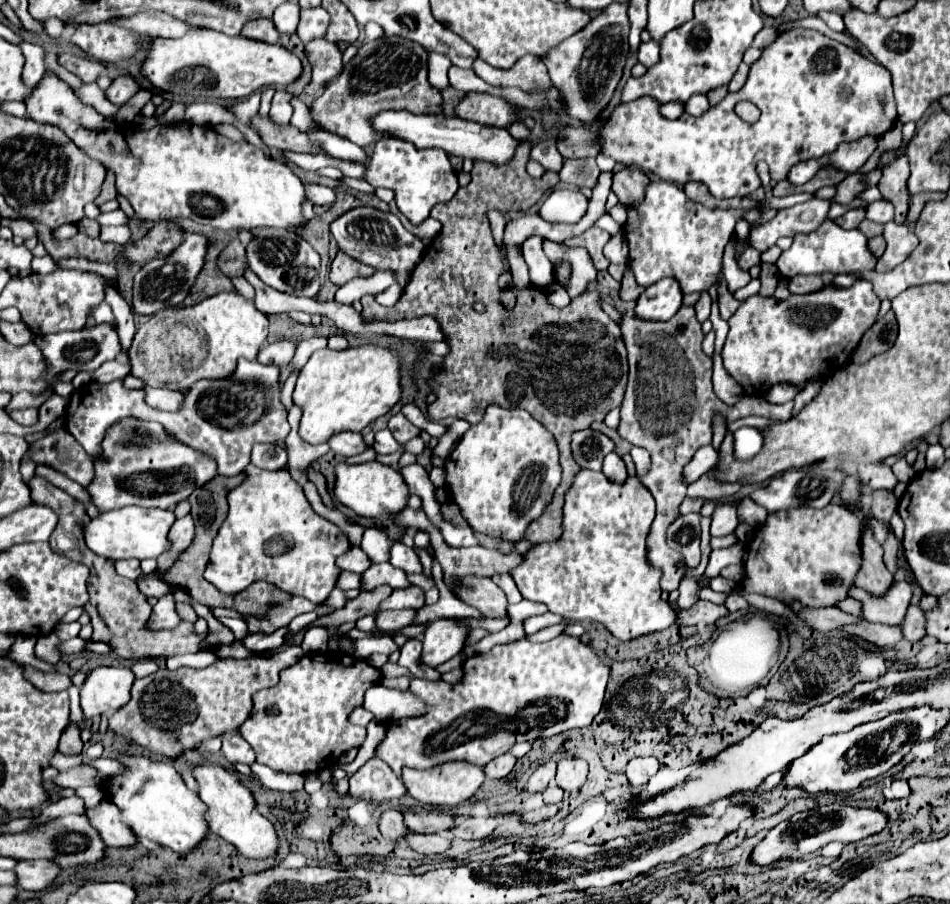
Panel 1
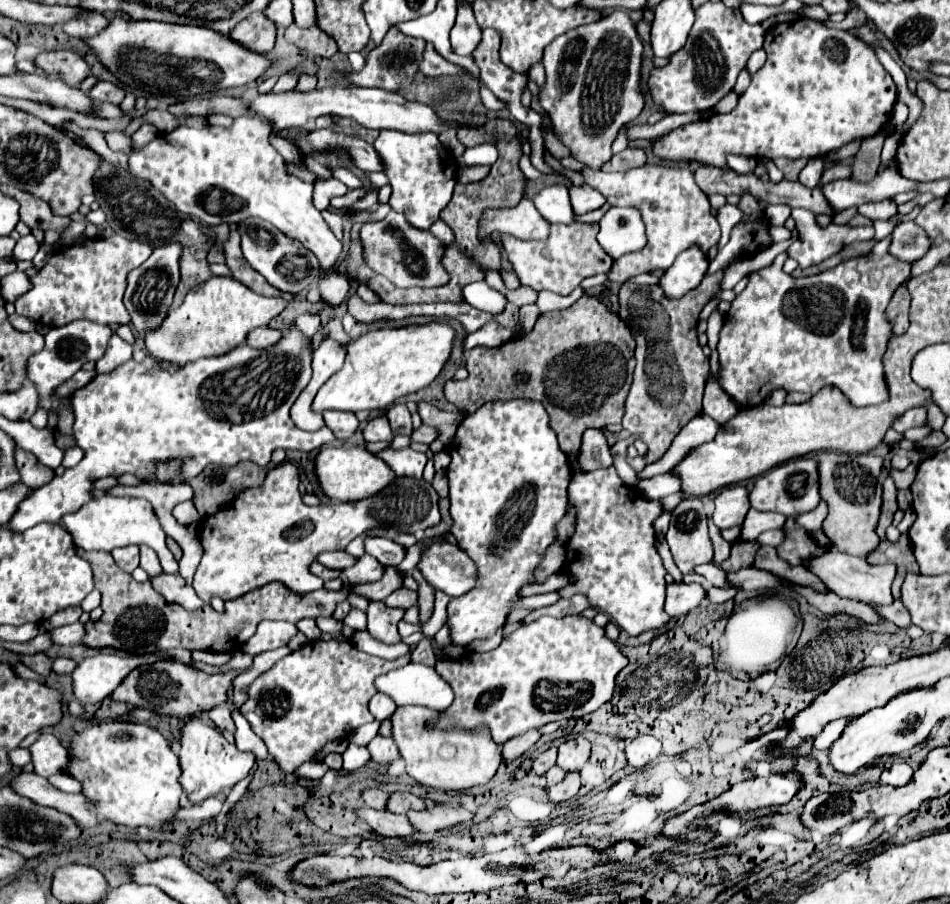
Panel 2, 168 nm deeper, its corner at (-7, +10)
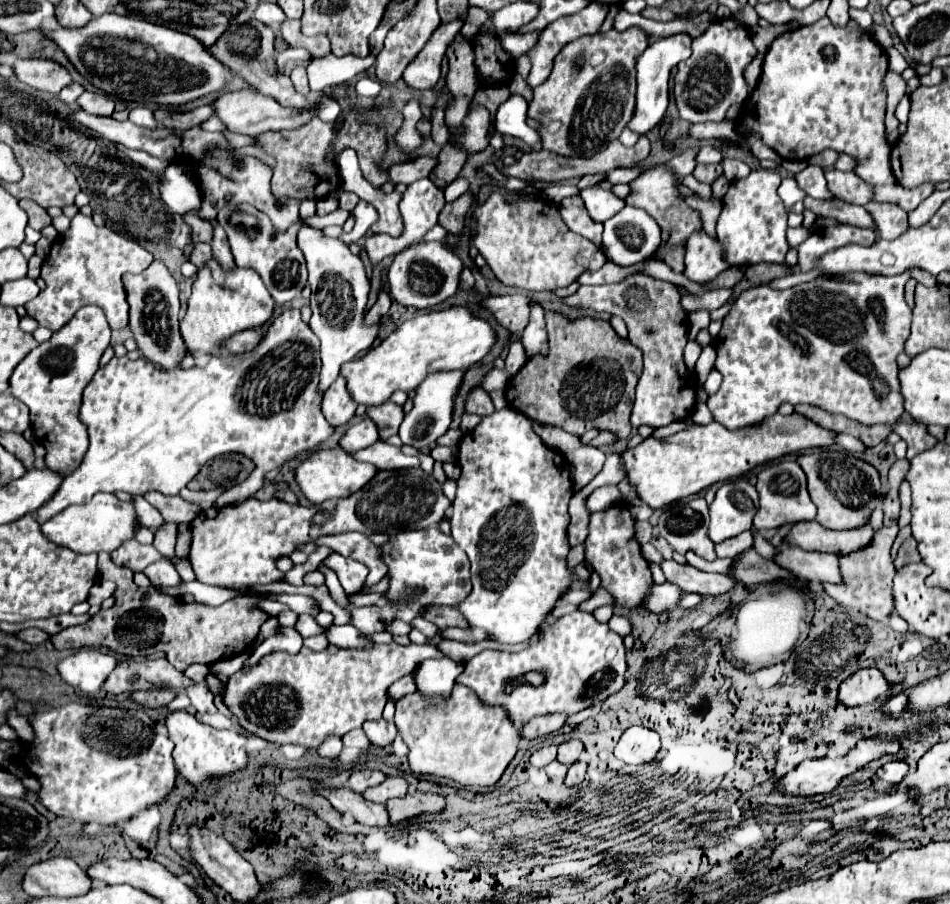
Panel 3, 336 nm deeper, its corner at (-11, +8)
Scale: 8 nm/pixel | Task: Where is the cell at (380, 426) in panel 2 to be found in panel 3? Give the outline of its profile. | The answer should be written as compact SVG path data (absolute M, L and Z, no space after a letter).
M364 417L360 423L350 425L344 433L344 437L338 441L338 445L346 451L346 453L354 453L360 451L368 445L372 445L378 439L378 431L376 425L372 423L372 419Z

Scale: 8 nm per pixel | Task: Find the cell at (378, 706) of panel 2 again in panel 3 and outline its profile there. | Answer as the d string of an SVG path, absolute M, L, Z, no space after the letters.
M412 671L412 673L408 673L408 675L404 675L402 679L398 679L398 681L390 687L388 695L390 695L390 697L394 697L394 699L398 701L398 699L400 699L400 697L404 697L406 693L414 693L414 691L416 691L416 681L412 679L412 675L414 675L414 671Z

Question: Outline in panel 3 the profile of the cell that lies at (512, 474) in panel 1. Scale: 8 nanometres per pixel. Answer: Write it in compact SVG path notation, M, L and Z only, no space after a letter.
M504 407L482 417L480 425L462 439L458 459L462 477L458 479L458 493L452 503L450 535L470 557L474 587L468 599L460 603L460 613L468 619L470 627L486 631L494 641L528 641L540 631L540 625L556 607L556 601L572 585L572 573L566 565L570 551L568 501L574 493L570 467L558 451L542 443L532 431L532 421L514 407Z

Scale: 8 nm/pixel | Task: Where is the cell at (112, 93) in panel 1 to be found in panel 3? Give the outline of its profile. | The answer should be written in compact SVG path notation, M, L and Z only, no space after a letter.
M82 93L76 99L78 107L92 113L92 115L100 115L100 117L110 117L114 111L114 99L104 95L104 93Z

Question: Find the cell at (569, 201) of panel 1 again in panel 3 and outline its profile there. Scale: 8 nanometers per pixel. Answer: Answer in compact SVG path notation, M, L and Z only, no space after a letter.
M590 187L590 189L582 189L580 191L584 203L586 203L586 209L590 213L590 217L598 223L606 221L608 217L616 215L626 203L624 199L616 197L612 191L606 191L602 187Z

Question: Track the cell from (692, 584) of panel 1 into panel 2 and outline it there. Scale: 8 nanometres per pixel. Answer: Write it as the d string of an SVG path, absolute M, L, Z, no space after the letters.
M686 497L672 511L666 541L678 569L684 575L692 575L694 567L712 561L712 543L708 537L708 523L700 497Z

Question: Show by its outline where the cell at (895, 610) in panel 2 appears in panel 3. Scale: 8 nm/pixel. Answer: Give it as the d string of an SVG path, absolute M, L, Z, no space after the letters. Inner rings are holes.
M898 525L882 526L874 533L872 541L866 547L862 547L860 551L842 555L840 557L840 575L842 575L844 583L838 583L838 585L822 583L824 591L842 607L858 609L876 621L886 621L888 615L894 611L892 577L896 573L896 567L892 563L890 549L892 549L896 535L898 535ZM846 585L850 585L850 587L846 587Z

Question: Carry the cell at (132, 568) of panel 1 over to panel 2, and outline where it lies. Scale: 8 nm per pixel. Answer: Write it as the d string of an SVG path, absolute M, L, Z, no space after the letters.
M128 545L128 547L122 547L122 549L114 549L112 557L114 557L114 561L120 569L124 569L126 573L132 573L138 567L138 561L140 561L138 551L140 549L136 545Z

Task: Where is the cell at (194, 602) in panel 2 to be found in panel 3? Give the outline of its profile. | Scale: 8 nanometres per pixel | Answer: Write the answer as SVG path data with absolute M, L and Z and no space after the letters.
M160 559L152 565L148 565L144 571L142 571L154 585L178 585L182 579L176 571L176 567L166 561L166 559Z

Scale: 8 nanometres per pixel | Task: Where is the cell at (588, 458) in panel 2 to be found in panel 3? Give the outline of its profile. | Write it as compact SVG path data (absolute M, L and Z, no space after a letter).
M534 421L532 429L538 431L538 435L544 439L544 443L548 443L548 447L564 453L564 457L570 465L570 471L572 471L574 489L576 487L582 489L584 485L588 485L602 471L606 455L598 447L582 445L576 435L566 433L560 427L540 425L540 423Z

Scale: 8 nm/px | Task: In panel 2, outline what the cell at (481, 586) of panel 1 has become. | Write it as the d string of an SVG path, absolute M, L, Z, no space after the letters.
M434 543L418 563L422 575L434 589L460 597L476 587L474 561L452 543Z

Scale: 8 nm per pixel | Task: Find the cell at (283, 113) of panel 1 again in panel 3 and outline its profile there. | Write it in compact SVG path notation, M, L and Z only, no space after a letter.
M372 53L368 57L326 55L320 59L312 59L312 63L308 63L308 67L306 67L310 89L324 91L332 85L342 85L342 83L350 81L352 77L368 71L374 65L374 61L376 61L376 57Z

